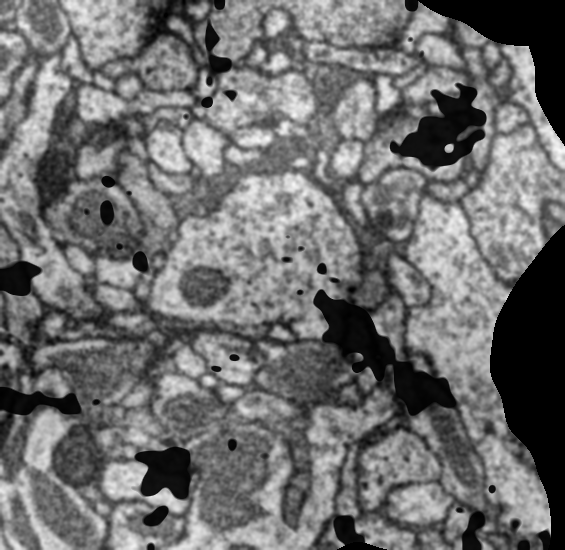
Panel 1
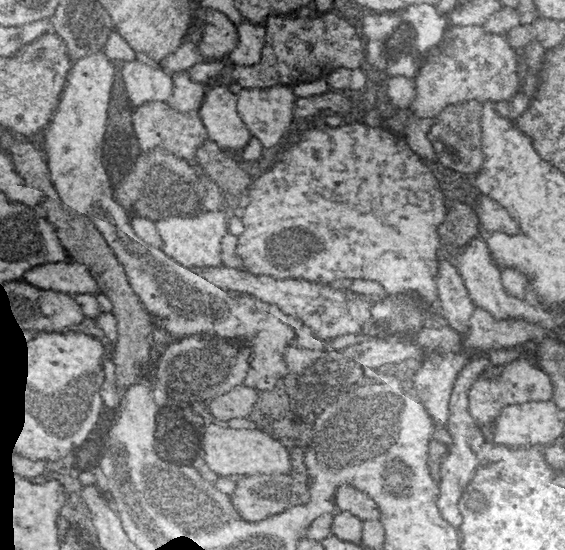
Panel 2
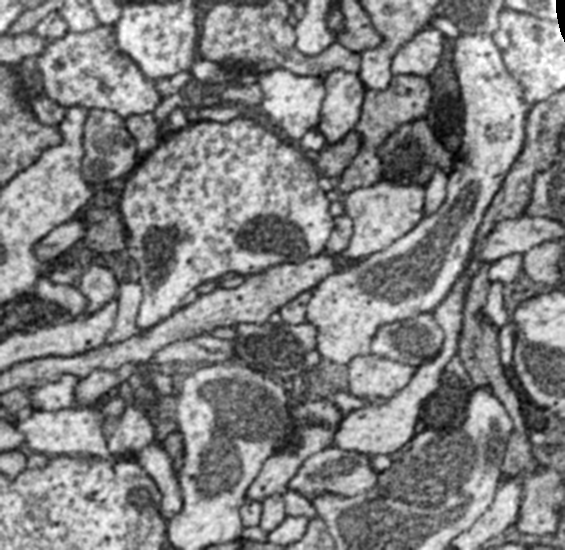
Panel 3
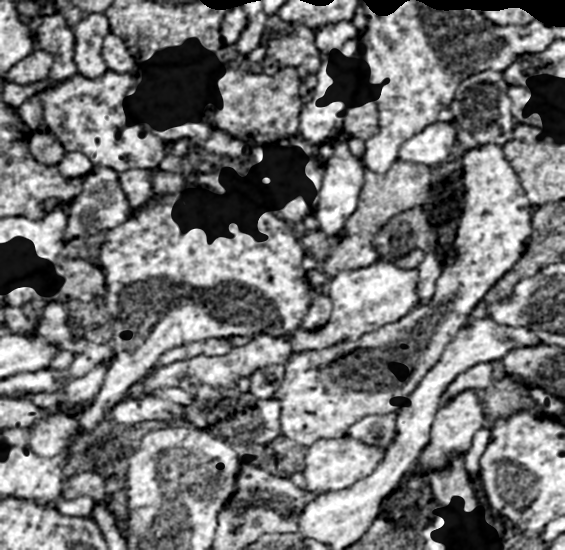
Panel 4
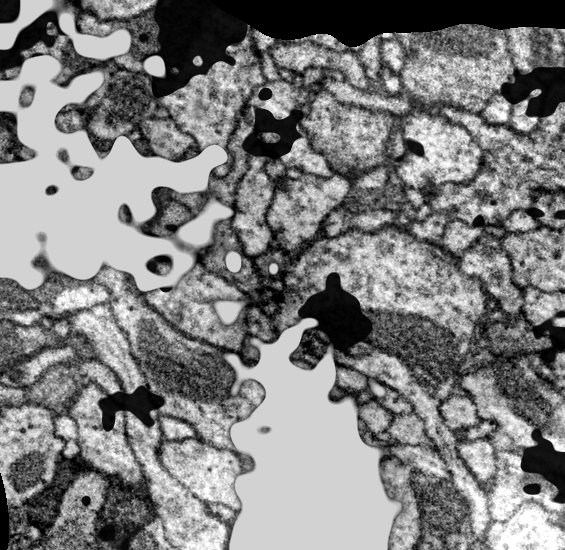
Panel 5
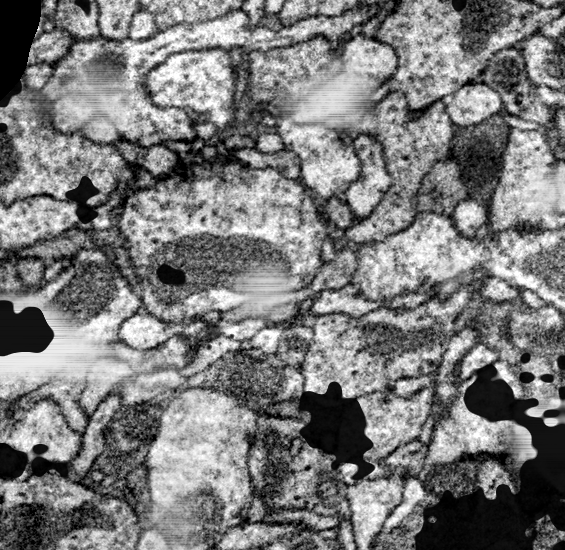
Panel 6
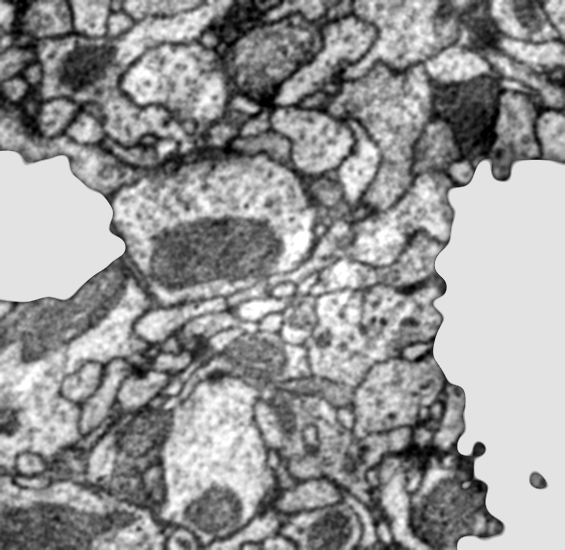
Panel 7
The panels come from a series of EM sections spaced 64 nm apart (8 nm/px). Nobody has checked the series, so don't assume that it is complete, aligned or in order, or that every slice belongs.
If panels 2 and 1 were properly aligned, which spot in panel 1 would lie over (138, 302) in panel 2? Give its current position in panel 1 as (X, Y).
(31, 301)

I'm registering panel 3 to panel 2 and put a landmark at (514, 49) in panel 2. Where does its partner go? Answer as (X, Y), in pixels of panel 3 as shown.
(45, 61)

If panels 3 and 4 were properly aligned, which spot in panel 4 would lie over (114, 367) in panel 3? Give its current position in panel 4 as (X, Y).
(80, 419)

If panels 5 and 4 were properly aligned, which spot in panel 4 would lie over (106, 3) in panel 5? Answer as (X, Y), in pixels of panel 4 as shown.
(520, 16)

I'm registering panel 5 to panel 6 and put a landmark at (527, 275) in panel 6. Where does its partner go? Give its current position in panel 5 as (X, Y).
(79, 295)

